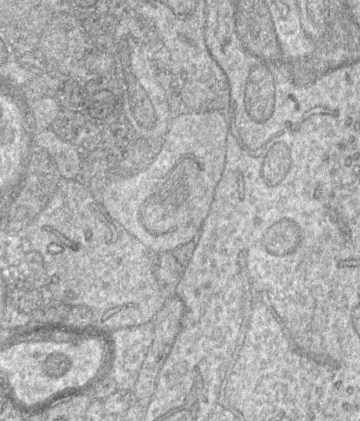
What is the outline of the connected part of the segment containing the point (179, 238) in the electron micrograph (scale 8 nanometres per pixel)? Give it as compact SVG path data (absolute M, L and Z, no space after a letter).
M226 111L173 115L163 136L162 148L155 160L135 175L108 181L100 194L101 206L112 219L139 239L150 253L173 252L192 240L197 245L200 229L210 210L215 187L224 170L228 131L229 114Z

